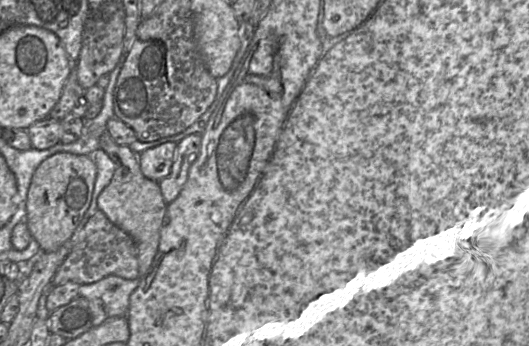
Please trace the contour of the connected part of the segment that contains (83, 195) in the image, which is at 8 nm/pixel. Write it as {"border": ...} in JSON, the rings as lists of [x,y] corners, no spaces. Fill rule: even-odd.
{"border":[[[59,152],[44,160],[37,168],[28,191],[26,223],[42,252],[54,252],[72,238],[91,204],[96,177],[97,167],[89,155]]]}

